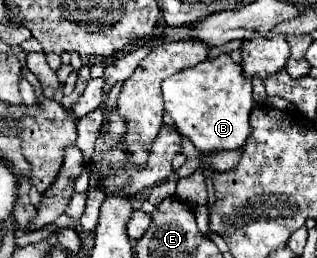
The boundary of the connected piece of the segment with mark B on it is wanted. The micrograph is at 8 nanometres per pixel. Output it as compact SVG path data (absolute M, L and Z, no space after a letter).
M221 54L165 78L163 100L177 132L189 138L199 152L239 150L251 134L249 114L255 106L251 96L251 80L243 76L241 66L235 64L229 54Z

